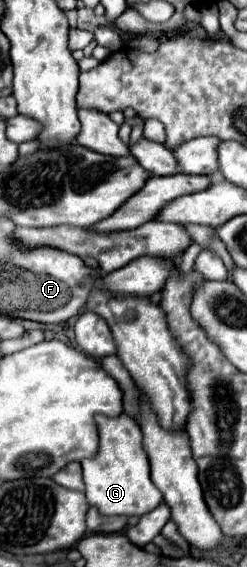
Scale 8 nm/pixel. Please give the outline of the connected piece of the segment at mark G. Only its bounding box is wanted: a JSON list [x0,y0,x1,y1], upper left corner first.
[82,413,162,515]

